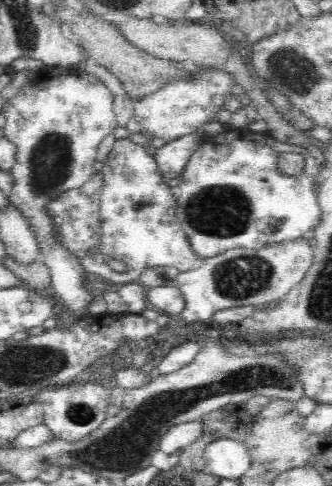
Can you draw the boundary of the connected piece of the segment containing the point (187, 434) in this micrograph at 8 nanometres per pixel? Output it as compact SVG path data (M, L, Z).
M202 420L177 425L170 428L165 436L161 439L159 450L167 456L180 453L193 442L197 442L205 432L206 423Z

